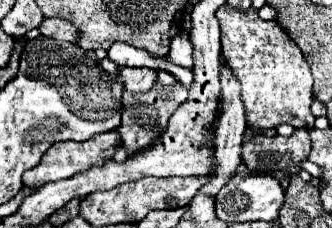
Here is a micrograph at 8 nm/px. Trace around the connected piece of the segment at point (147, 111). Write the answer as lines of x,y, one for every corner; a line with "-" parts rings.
161,72
157,80
157,88
151,88
145,94
133,94
133,92
123,92
123,122
119,126
119,134
123,140
123,146
129,156
143,152
151,144
155,144
161,134
167,128
167,122
171,114
187,100
187,88
183,88
171,74

